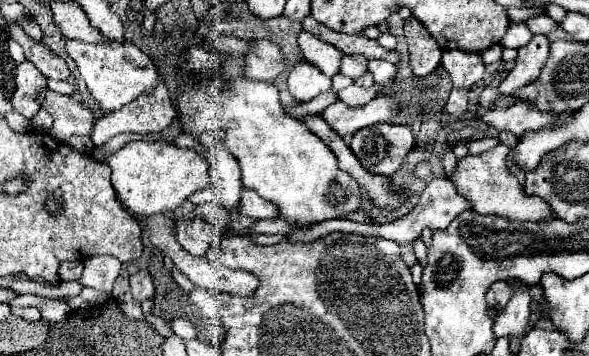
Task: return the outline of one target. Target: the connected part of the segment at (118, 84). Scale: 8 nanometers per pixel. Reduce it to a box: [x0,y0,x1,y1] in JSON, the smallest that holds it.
[64,40,160,112]

